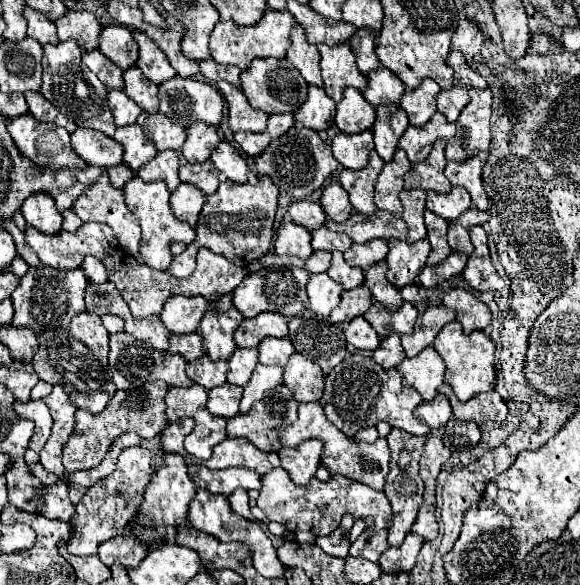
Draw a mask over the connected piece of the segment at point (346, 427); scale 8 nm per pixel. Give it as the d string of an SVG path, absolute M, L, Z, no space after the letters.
M363 353L347 355L325 377L321 405L325 409L327 419L347 437L355 437L361 429L375 427L379 421L385 421L391 427L403 429L413 435L427 435L429 429L413 417L413 409L423 403L423 397L417 391L403 387L401 381L403 377L397 369L383 369L369 355Z

